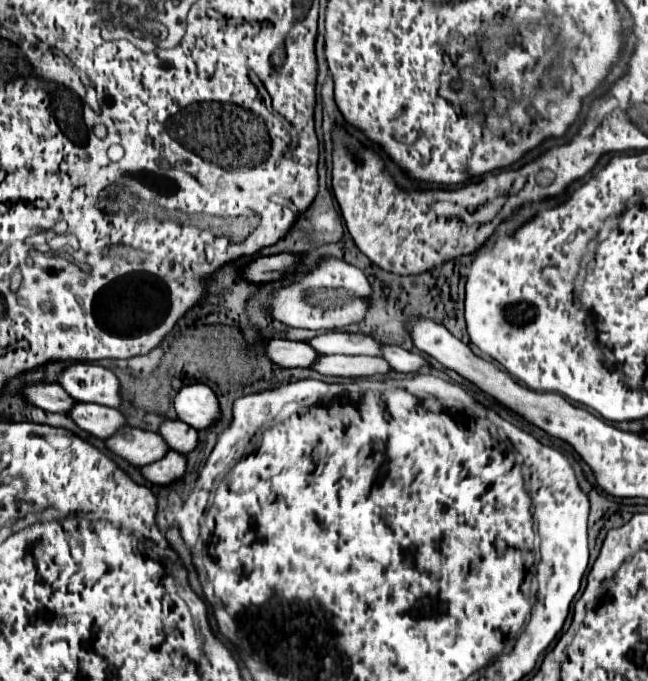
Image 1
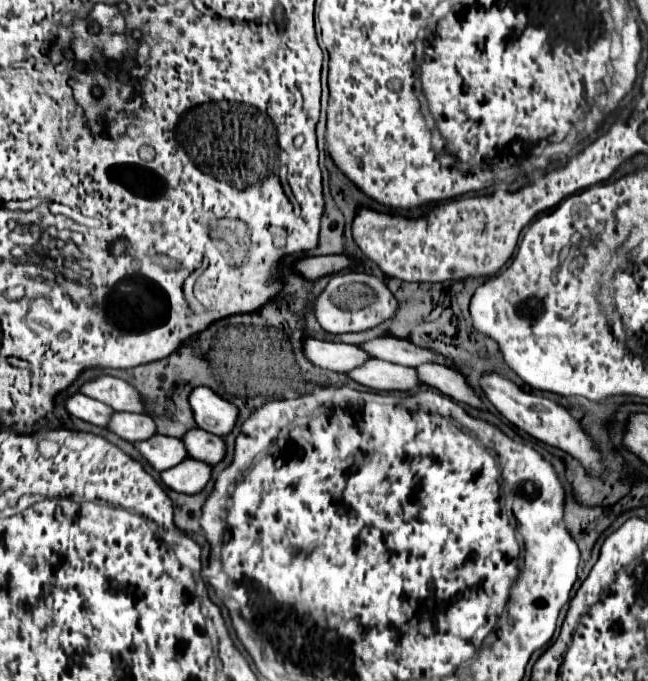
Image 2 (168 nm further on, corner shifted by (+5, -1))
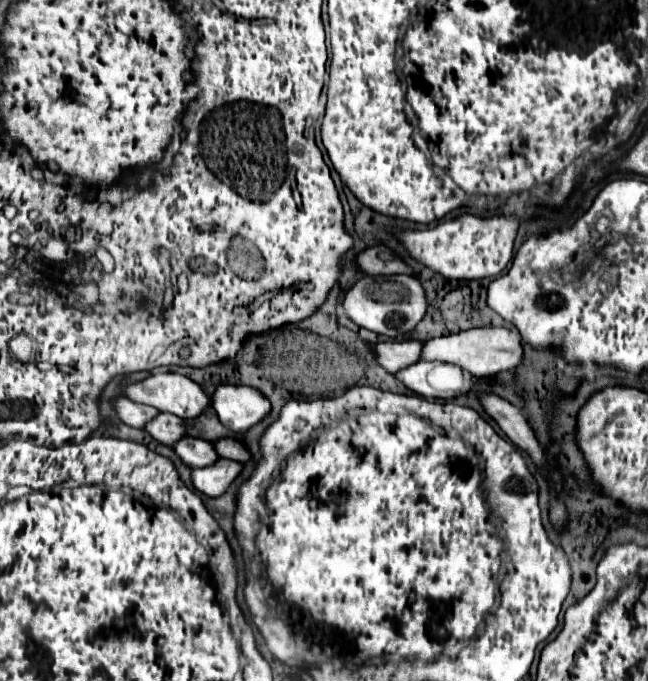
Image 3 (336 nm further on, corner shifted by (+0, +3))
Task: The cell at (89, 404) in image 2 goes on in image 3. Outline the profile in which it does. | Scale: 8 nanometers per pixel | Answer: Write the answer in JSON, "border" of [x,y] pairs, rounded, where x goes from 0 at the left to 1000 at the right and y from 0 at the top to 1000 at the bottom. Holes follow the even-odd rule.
{"border":[[[194,581],[176,584],[176,596],[179,596],[179,605],[182,605],[182,614],[204,628],[222,628],[235,614],[241,614],[247,608],[244,599],[204,590]]]}

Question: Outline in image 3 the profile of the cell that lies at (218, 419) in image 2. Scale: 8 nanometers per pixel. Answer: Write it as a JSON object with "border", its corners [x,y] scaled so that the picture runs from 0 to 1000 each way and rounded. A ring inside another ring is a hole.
{"border":[[[340,567],[330,576],[330,602],[340,620],[358,634],[380,634],[420,602],[417,587],[389,567]]]}

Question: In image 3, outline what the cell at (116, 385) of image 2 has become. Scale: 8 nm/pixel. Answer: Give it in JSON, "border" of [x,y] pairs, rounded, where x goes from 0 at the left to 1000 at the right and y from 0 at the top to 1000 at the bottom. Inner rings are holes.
{"border":[[[272,546],[238,549],[219,561],[201,564],[194,570],[194,581],[207,590],[238,596],[247,605],[262,605],[278,614],[302,614],[327,593],[327,581],[321,581],[290,552]]]}

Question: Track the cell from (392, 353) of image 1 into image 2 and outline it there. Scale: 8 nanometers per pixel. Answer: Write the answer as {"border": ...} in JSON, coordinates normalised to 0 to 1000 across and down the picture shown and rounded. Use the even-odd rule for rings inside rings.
{"border":[[[662,532],[647,535],[640,543],[644,543],[644,552],[653,564],[681,573],[684,579],[696,581],[705,590],[742,596],[742,587],[736,584],[736,579],[721,567],[718,555],[711,549],[705,549],[702,543],[681,537],[681,535],[662,535]]]}

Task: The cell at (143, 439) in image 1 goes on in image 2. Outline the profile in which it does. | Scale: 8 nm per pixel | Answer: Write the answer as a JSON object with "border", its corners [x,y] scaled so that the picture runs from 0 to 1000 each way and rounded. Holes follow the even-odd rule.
{"border":[[[236,637],[233,643],[208,649],[205,655],[242,693],[264,687],[267,681],[276,681],[279,675],[289,673],[289,664],[285,664],[285,655],[279,652],[279,646],[252,640],[252,637]]]}

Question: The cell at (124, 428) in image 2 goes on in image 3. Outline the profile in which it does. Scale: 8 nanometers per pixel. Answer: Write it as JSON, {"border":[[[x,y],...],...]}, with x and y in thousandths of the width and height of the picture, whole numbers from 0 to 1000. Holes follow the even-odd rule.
{"border":[[[244,608],[244,614],[238,614],[235,623],[225,623],[225,634],[238,646],[265,655],[287,640],[287,620],[269,608]]]}

